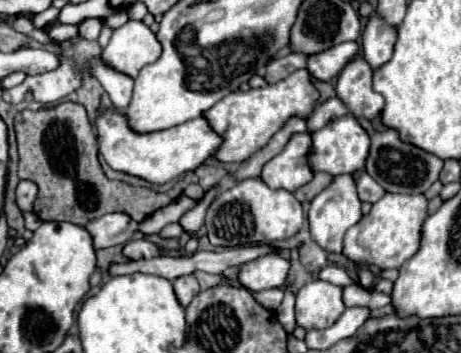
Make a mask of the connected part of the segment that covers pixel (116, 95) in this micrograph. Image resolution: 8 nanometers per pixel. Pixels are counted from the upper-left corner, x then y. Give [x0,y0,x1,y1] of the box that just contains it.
[93,60,133,112]

